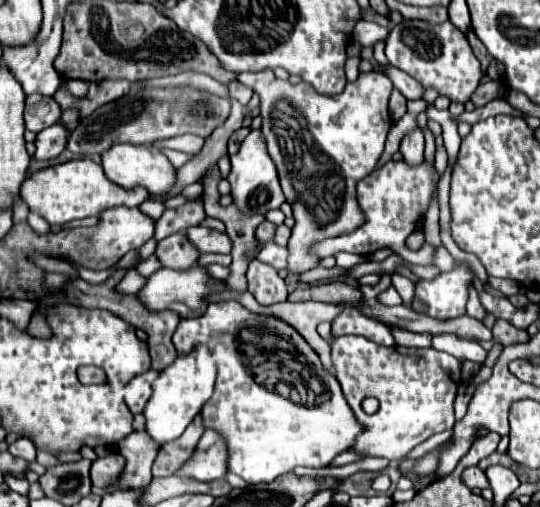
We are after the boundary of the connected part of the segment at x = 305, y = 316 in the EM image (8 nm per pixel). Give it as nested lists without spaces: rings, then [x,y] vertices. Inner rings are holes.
[[[227,289],[227,291],[221,293],[219,297],[213,295],[213,299],[209,299],[209,301],[215,303],[215,301],[221,301],[221,299],[235,299],[235,301],[239,301],[243,307],[247,307],[247,309],[249,309],[251,313],[255,313],[255,315],[261,315],[261,317],[275,317],[275,319],[285,321],[287,325],[291,325],[291,327],[319,353],[319,359],[321,359],[321,363],[325,365],[325,369],[327,369],[331,375],[335,375],[335,369],[333,369],[333,363],[331,363],[329,343],[317,333],[317,325],[319,325],[321,321],[333,321],[333,319],[343,311],[343,307],[337,307],[337,305],[323,305],[323,303],[311,303],[311,301],[307,301],[307,303],[291,303],[291,301],[285,301],[285,303],[279,303],[279,305],[263,307],[263,305],[259,305],[259,303],[255,301],[255,297],[253,297],[251,293],[235,293],[233,289]]]

